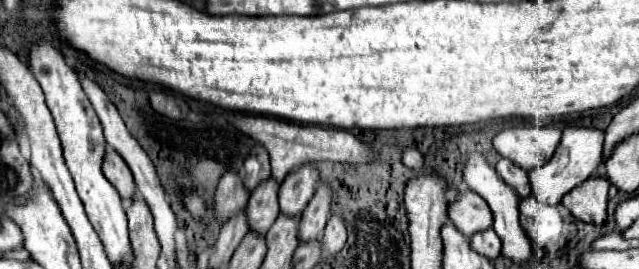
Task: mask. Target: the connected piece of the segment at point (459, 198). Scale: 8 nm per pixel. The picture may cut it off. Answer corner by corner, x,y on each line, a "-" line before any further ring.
458,190
448,206
450,222
456,222
464,234
472,236
476,230
486,230
492,226
492,214
482,196
472,190

